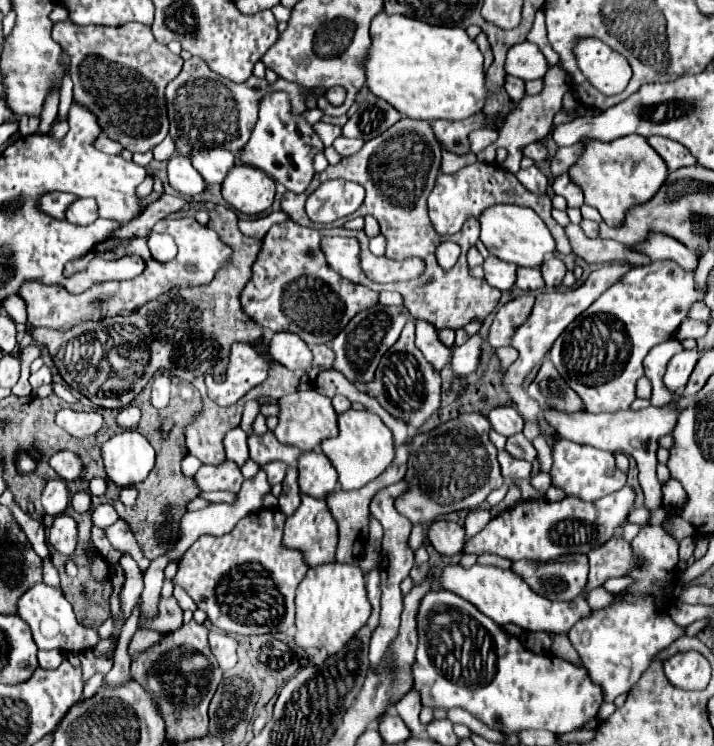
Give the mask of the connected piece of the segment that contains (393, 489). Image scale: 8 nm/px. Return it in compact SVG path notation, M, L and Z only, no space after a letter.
M400 480L398 484L386 486L384 490L380 490L372 504L370 504L370 512L372 516L382 524L384 528L384 538L382 538L382 564L380 564L380 574L382 574L382 612L380 612L380 626L374 630L372 638L370 638L370 668L378 668L380 662L384 660L390 644L394 642L394 638L398 636L398 626L400 626L400 614L402 614L402 592L400 592L400 582L410 574L410 568L414 566L414 552L408 546L408 536L412 530L412 522L408 518L404 518L402 514L398 514L398 510L394 508L394 500L398 496L402 496L408 490L408 480Z

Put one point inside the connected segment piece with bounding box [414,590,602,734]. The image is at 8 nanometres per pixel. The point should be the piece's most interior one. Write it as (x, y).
(495, 677)

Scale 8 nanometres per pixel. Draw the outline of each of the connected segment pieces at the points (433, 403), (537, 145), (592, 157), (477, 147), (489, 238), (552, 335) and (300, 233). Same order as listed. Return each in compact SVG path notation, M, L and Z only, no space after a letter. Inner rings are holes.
M408 320L398 342L382 356L368 394L380 402L394 418L420 428L440 406L440 374L430 366L424 354L414 346L414 320Z
M534 142L534 144L526 146L524 156L532 158L534 162L542 162L542 160L546 160L546 158L548 158L548 148L546 148L542 142Z
M626 136L614 142L600 142L600 140L584 140L586 152L580 160L570 168L570 176L578 186L584 190L584 202L588 206L598 208L602 220L618 228L624 224L626 212L642 202L648 202L668 178L670 170L662 156L646 142L644 136Z
M474 130L470 134L470 148L474 154L478 154L484 148L488 148L492 142L496 142L496 138L498 138L496 130Z
M492 206L482 214L480 218L480 240L486 244L490 254L498 256L504 262L512 262L518 268L540 268L546 258L550 258L556 252L556 242L548 230L548 226L542 222L542 218L522 206Z
M606 264L604 268L598 268L594 270L588 280L576 288L576 290L570 290L570 292L558 292L558 290L552 290L552 292L542 292L538 298L536 298L536 304L534 304L534 310L528 318L528 322L524 322L514 338L512 338L512 346L520 352L518 360L508 368L506 376L504 376L504 386L516 406L516 410L520 412L520 416L524 418L524 436L532 442L538 434L540 434L540 416L542 416L542 410L538 408L538 402L534 402L526 390L522 388L522 382L526 378L526 374L548 354L550 346L554 344L554 340L564 332L564 328L574 320L578 318L592 302L596 302L600 298L600 294L610 288L614 282L618 282L628 270L632 270L634 266L632 264Z
M288 218L272 226L264 236L262 254L254 264L252 280L246 284L246 290L242 292L240 298L244 312L270 332L292 332L298 334L308 346L314 346L314 344L328 344L330 340L334 340L334 336L338 336L344 330L344 326L358 312L374 306L378 302L378 292L360 284L352 284L342 276L334 274L332 268L328 268L328 262L320 250L320 238L334 236L334 234L354 236L360 240L362 246L360 262L366 276L372 282L388 284L396 280L416 278L424 270L422 262L418 262L416 258L394 262L384 256L374 256L368 250L368 236L364 234L364 230L346 230L346 228L314 230L314 228L300 226L292 218ZM306 252L314 252L314 256L308 258ZM304 260L308 260L306 268L304 268ZM308 278L314 280L314 284L308 284Z

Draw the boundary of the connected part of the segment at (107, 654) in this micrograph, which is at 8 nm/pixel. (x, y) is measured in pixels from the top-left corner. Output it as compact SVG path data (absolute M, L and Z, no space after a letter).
M106 638L106 640L100 640L98 646L94 648L94 656L98 658L112 658L114 656L114 650L116 650L116 644L118 644L118 638Z

